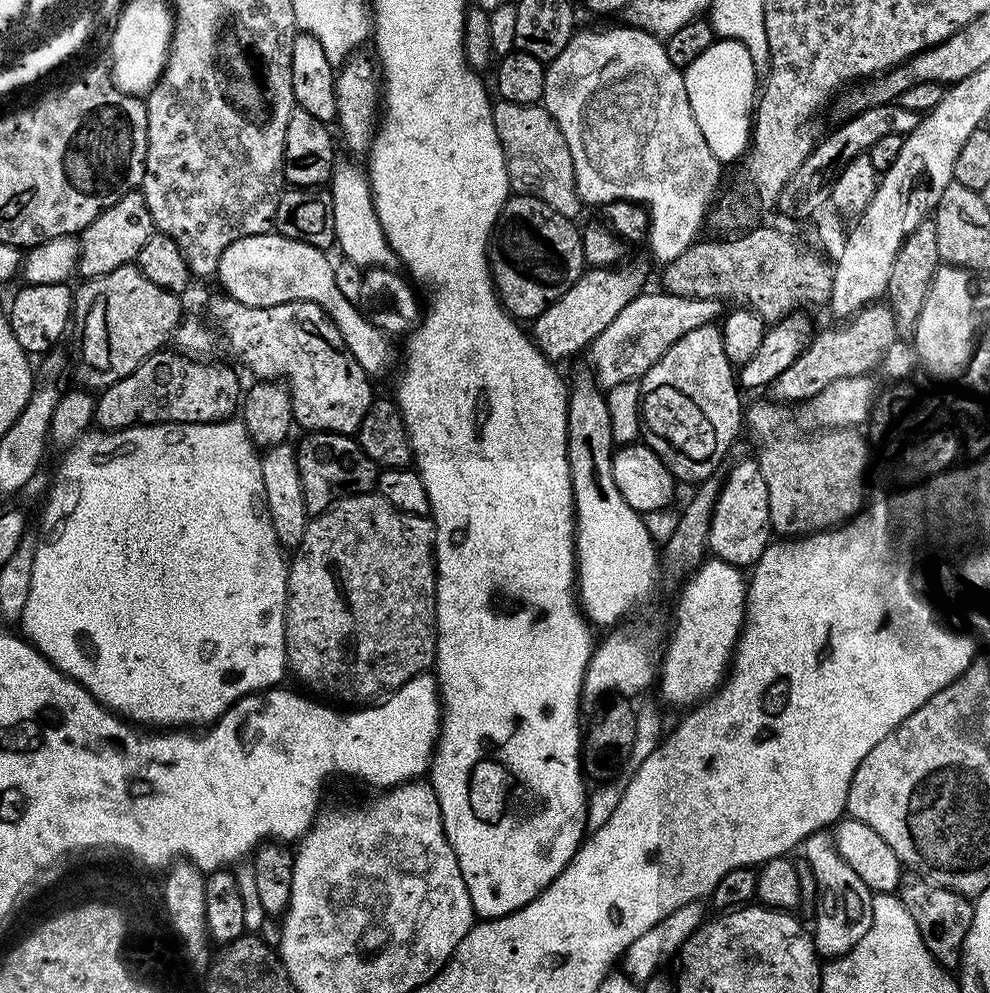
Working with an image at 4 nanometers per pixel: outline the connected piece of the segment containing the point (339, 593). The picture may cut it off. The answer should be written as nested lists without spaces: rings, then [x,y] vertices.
[[[353,494],[353,495],[350,495],[350,496],[345,496],[345,497],[344,497],[344,499],[343,499],[343,500],[338,500],[338,501],[336,501],[336,503],[335,503],[335,504],[333,504],[333,505],[332,505],[332,507],[330,507],[330,508],[327,508],[327,510],[326,510],[326,511],[325,511],[325,512],[322,512],[322,513],[320,513],[320,515],[319,515],[319,516],[313,516],[313,517],[311,517],[311,519],[309,519],[309,520],[308,520],[308,521],[307,521],[307,527],[306,527],[306,528],[304,528],[304,529],[303,529],[303,535],[302,535],[302,537],[300,537],[300,543],[299,543],[299,545],[298,545],[298,547],[297,547],[297,548],[296,548],[296,549],[295,549],[295,552],[296,552],[296,551],[297,551],[297,552],[296,552],[296,557],[294,557],[294,558],[293,558],[293,557],[291,557],[291,560],[290,560],[290,567],[289,567],[289,570],[288,570],[288,586],[289,586],[289,589],[290,589],[290,599],[289,599],[289,601],[288,601],[288,603],[287,603],[287,605],[286,605],[286,615],[285,615],[285,617],[284,617],[284,645],[285,645],[285,646],[286,646],[286,654],[287,654],[287,655],[288,655],[288,668],[289,668],[289,669],[290,669],[290,672],[291,672],[291,675],[292,675],[292,672],[293,672],[293,674],[294,674],[294,675],[296,675],[296,676],[297,676],[297,678],[298,678],[298,679],[300,679],[300,680],[301,680],[301,682],[302,682],[302,683],[304,683],[304,684],[305,684],[305,686],[306,686],[306,687],[308,687],[308,688],[309,688],[309,690],[308,690],[308,689],[307,689],[307,691],[308,691],[308,692],[309,692],[309,693],[312,693],[312,694],[318,694],[318,693],[314,693],[314,692],[321,692],[321,694],[322,694],[322,695],[324,695],[324,696],[337,696],[337,698],[338,698],[338,699],[340,699],[340,700],[353,700],[353,702],[354,702],[354,704],[353,704],[353,705],[356,705],[356,706],[364,706],[364,705],[367,705],[367,704],[368,704],[368,703],[369,703],[369,702],[372,702],[372,701],[375,701],[375,700],[376,700],[376,699],[377,699],[377,698],[380,698],[380,697],[383,697],[383,696],[384,696],[384,695],[385,695],[385,694],[391,694],[391,693],[393,693],[393,692],[394,692],[394,690],[395,690],[395,687],[396,687],[396,685],[397,685],[397,684],[398,684],[398,683],[403,683],[403,684],[405,684],[405,683],[406,683],[406,682],[410,682],[410,678],[414,678],[414,677],[415,677],[415,676],[419,676],[419,675],[421,675],[421,674],[424,674],[424,673],[427,673],[427,672],[428,672],[428,671],[429,671],[429,669],[431,669],[431,668],[432,668],[432,667],[433,667],[433,665],[435,665],[435,662],[436,662],[436,578],[437,578],[437,574],[436,574],[436,565],[435,565],[435,563],[434,563],[434,540],[433,540],[433,537],[432,537],[432,536],[431,536],[431,535],[429,535],[429,533],[428,533],[428,536],[427,536],[427,534],[426,534],[426,533],[424,533],[424,532],[423,532],[423,528],[424,528],[424,523],[425,523],[425,521],[424,521],[424,520],[423,520],[423,519],[420,519],[420,518],[413,518],[413,517],[411,517],[411,516],[409,516],[409,515],[407,515],[407,514],[405,514],[405,513],[403,513],[403,512],[400,512],[400,511],[399,511],[399,510],[397,510],[397,509],[396,509],[396,508],[393,508],[393,507],[392,507],[392,505],[390,505],[390,504],[388,504],[388,503],[386,503],[386,502],[385,502],[385,500],[383,500],[383,499],[382,499],[382,498],[381,498],[381,497],[380,497],[380,495],[379,495],[379,494]]]

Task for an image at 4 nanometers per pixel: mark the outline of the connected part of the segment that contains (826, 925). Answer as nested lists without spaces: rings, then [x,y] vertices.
[[[827,831],[813,832],[811,836],[803,837],[802,844],[803,859],[810,862],[810,870],[816,883],[814,939],[817,953],[824,958],[844,956],[854,950],[854,946],[858,946],[858,942],[866,938],[866,930],[870,930],[874,893],[866,886],[866,882],[862,882],[862,878],[858,878],[858,874],[854,874],[854,870],[850,870],[848,863],[838,854],[836,843]]]

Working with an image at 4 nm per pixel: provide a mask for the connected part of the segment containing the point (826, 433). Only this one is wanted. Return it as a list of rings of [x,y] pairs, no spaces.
[[[767,402],[768,404],[756,404],[752,409],[746,412],[746,428],[752,431],[752,436],[756,439],[756,444],[760,449],[754,453],[754,459],[760,465],[762,478],[766,478],[766,490],[768,491],[768,522],[771,531],[784,538],[794,538],[801,535],[811,535],[814,532],[827,531],[832,527],[837,527],[846,520],[851,520],[857,512],[861,511],[864,500],[864,484],[861,481],[864,476],[864,466],[868,462],[868,444],[859,436],[859,431],[849,430],[847,428],[834,428],[821,431],[819,434],[801,434],[790,416],[783,412],[781,405],[776,402]]]

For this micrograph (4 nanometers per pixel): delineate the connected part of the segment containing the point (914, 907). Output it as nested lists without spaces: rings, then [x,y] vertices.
[[[912,874],[901,879],[898,895],[910,918],[914,918],[922,934],[922,942],[928,947],[932,957],[945,968],[955,969],[964,957],[964,943],[972,921],[973,901],[948,888],[933,886]]]

